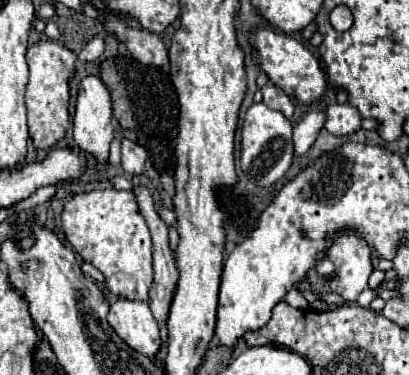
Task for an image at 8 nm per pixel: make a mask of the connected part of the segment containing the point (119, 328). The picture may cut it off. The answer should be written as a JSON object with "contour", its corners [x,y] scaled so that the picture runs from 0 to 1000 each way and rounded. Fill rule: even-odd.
{"contour":[[[291,797],[271,813],[262,856],[320,931],[364,957],[379,957],[399,909],[359,808]]]}

